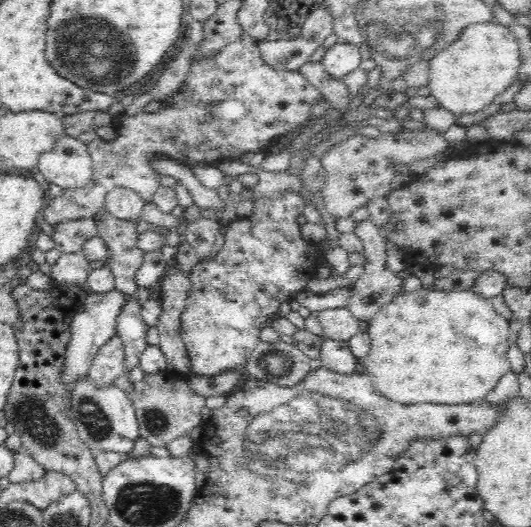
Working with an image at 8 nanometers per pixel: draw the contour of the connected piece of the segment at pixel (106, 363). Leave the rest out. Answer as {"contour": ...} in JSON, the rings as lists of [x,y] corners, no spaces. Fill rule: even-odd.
{"contour":[[[115,334],[99,349],[89,368],[87,378],[97,389],[113,386],[115,379],[126,376],[125,361],[124,343]]]}

